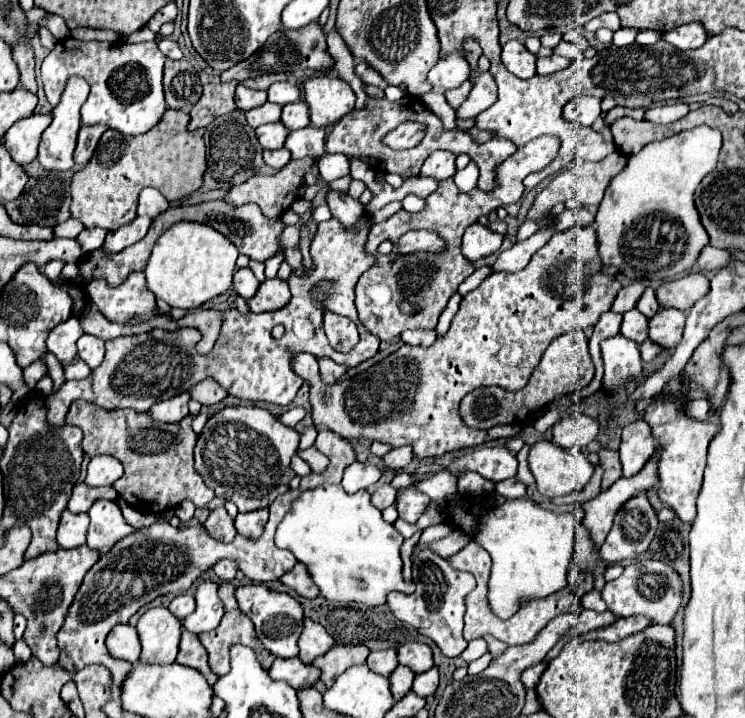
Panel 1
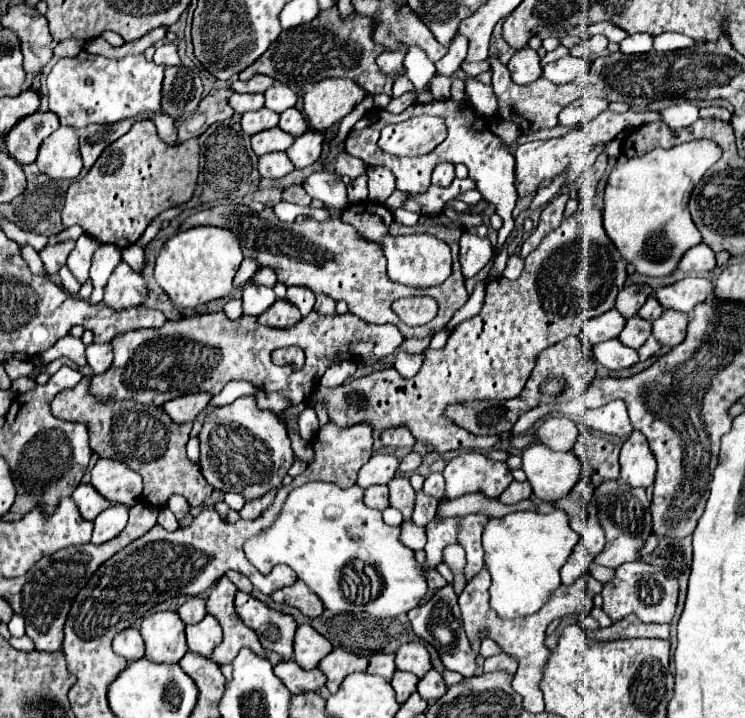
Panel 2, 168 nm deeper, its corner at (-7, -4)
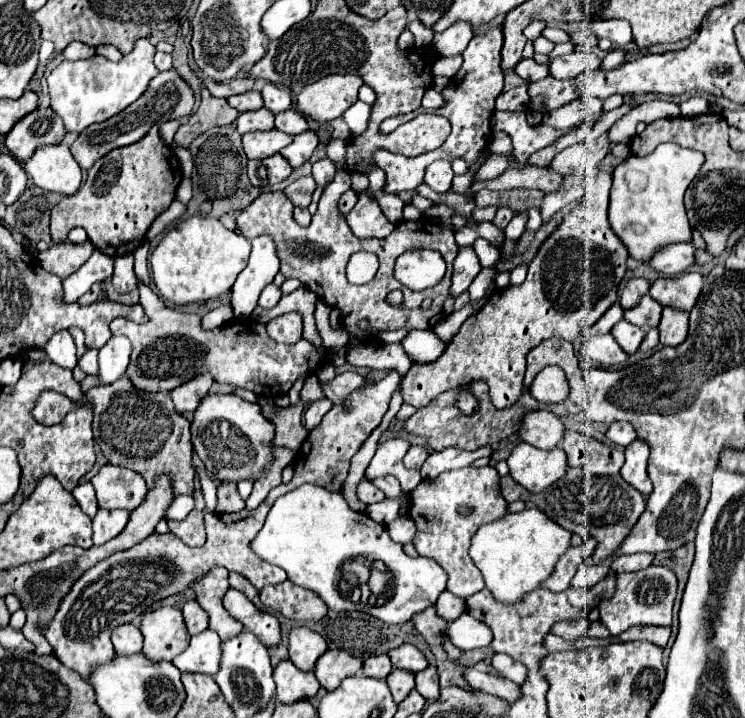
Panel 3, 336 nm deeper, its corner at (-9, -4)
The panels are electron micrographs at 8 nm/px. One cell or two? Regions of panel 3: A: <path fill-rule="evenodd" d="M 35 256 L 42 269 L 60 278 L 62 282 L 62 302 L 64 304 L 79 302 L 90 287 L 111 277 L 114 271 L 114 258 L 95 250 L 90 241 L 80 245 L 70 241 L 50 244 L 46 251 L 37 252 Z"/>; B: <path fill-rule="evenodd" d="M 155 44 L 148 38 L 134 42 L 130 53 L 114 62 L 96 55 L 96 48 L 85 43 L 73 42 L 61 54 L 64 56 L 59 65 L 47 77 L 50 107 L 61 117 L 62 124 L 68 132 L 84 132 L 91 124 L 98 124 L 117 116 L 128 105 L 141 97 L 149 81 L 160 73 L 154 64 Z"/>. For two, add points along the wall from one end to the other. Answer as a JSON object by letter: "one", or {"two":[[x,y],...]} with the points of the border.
{"A":{"two":[[95,250],[77,270],[61,281]]},"B":{"two":[[95,55],[77,60],[65,60]]}}

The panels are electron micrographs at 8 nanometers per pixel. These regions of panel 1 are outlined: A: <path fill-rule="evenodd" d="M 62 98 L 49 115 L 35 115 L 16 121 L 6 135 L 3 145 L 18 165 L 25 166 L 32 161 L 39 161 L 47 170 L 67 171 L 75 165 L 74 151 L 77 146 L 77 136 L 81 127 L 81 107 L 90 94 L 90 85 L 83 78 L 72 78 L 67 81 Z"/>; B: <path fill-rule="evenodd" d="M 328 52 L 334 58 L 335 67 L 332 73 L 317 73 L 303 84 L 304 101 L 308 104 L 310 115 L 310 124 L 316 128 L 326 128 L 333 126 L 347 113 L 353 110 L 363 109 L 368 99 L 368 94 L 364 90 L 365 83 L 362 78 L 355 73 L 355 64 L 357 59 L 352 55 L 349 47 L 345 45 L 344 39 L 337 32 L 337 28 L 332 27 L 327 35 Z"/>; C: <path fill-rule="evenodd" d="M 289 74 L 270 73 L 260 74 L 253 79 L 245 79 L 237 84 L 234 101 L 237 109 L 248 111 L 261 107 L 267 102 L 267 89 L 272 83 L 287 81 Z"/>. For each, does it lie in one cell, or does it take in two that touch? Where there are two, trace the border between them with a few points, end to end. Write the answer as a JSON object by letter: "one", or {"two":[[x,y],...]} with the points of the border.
{"A":{"two":[[51,114],[51,121],[39,138],[37,159]]},"B":{"two":[[332,72],[344,80],[353,90],[356,97],[354,102],[355,109]]},"C":{"two":[[238,84],[243,84],[253,89],[266,90]]}}

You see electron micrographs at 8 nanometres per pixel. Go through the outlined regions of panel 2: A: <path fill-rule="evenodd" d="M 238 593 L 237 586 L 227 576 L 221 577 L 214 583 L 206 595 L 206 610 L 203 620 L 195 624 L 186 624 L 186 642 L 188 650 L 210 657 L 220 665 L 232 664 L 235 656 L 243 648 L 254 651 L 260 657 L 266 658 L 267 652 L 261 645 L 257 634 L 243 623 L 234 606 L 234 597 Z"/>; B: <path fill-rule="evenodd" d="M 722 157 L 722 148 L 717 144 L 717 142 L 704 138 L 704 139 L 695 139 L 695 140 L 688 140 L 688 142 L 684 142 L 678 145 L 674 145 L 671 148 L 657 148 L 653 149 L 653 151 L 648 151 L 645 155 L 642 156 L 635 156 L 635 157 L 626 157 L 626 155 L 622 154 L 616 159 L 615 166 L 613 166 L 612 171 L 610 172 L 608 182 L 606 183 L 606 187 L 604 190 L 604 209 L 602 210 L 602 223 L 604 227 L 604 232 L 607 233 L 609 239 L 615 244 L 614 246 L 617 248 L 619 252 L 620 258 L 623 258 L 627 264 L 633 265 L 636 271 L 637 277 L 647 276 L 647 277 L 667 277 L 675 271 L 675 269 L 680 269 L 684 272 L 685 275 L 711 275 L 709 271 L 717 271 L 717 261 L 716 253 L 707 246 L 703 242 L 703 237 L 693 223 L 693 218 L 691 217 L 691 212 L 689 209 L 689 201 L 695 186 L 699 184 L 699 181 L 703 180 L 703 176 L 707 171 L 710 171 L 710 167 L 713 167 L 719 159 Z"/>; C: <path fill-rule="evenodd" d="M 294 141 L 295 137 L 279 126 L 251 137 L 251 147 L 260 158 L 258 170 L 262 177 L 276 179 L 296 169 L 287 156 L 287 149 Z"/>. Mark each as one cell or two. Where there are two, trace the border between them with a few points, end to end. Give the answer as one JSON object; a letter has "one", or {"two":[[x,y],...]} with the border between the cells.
{"A":{"two":[[208,612],[220,624],[222,633],[221,639],[211,650],[210,656]]},"B":{"two":[[701,243],[691,247],[684,254],[678,262],[678,267]]},"C":{"two":[[286,152],[281,150],[266,152],[259,157]]}}

